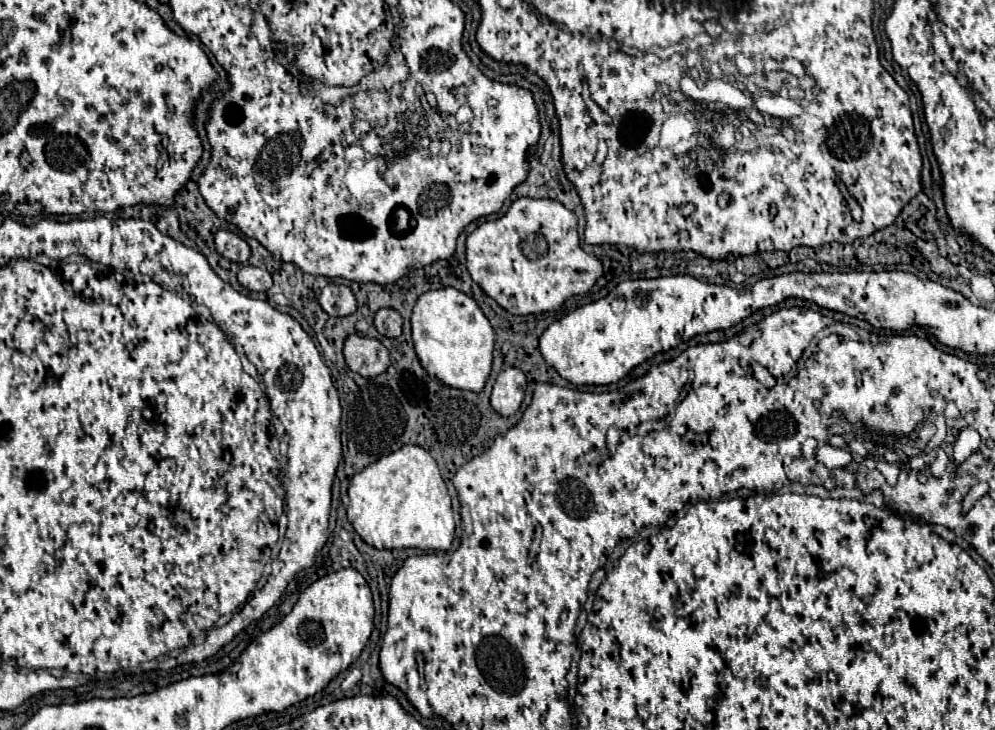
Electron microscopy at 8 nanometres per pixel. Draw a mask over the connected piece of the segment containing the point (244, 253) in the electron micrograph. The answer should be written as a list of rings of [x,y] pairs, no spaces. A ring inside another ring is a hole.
[[[218,231],[214,241],[216,241],[216,251],[222,257],[226,257],[230,261],[236,261],[240,265],[248,263],[248,257],[252,253],[250,245],[242,237],[238,237],[236,233],[232,233],[232,231]]]

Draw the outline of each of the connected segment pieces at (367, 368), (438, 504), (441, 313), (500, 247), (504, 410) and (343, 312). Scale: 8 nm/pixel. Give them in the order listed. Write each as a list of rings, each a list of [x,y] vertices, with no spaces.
[[[350,335],[344,343],[346,365],[362,377],[378,377],[390,365],[388,349],[378,341],[364,335]]]
[[[418,447],[402,449],[380,457],[352,477],[348,487],[348,521],[364,543],[380,549],[418,547],[426,551],[450,549],[454,539],[454,517],[448,489],[440,477],[434,457]]]
[[[454,287],[426,291],[418,297],[410,321],[416,355],[430,377],[456,389],[484,389],[492,367],[494,329],[472,297]]]
[[[520,197],[504,217],[478,225],[466,237],[468,273],[484,293],[514,315],[554,311],[568,297],[586,293],[602,275],[602,263],[582,251],[576,227],[576,215],[562,203]]]
[[[506,367],[494,381],[490,403],[500,415],[514,415],[524,399],[526,375],[516,367]]]
[[[328,283],[320,293],[322,309],[332,317],[346,317],[356,311],[356,297],[348,285]]]

